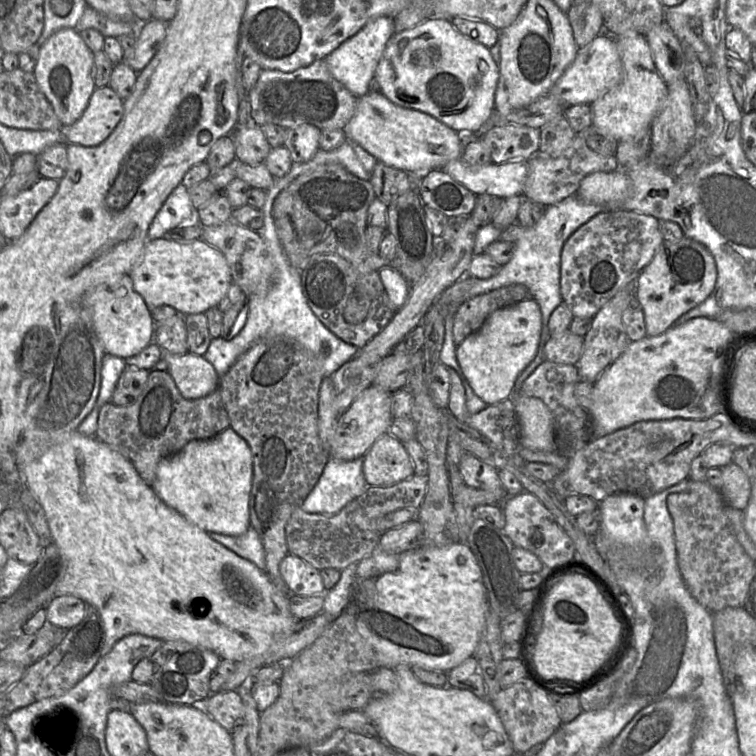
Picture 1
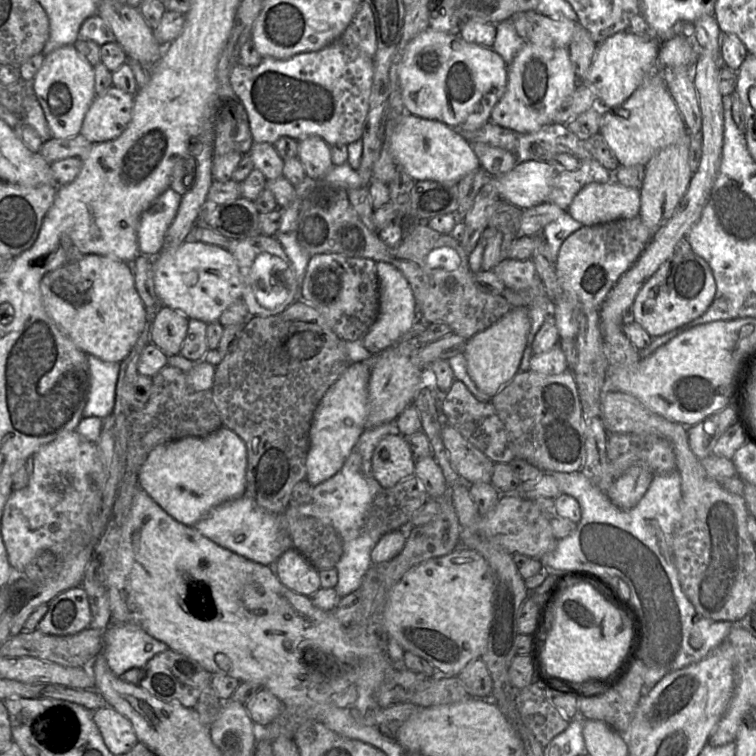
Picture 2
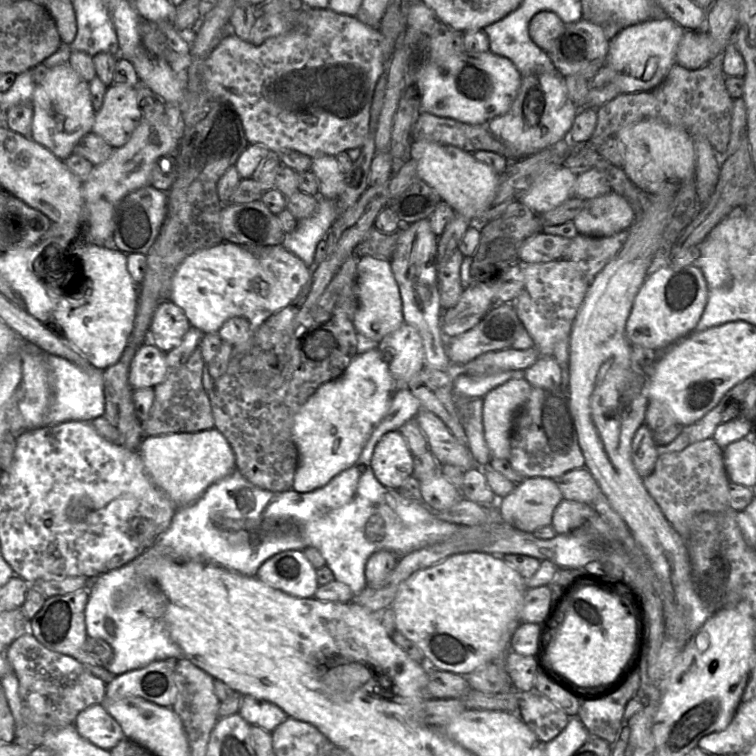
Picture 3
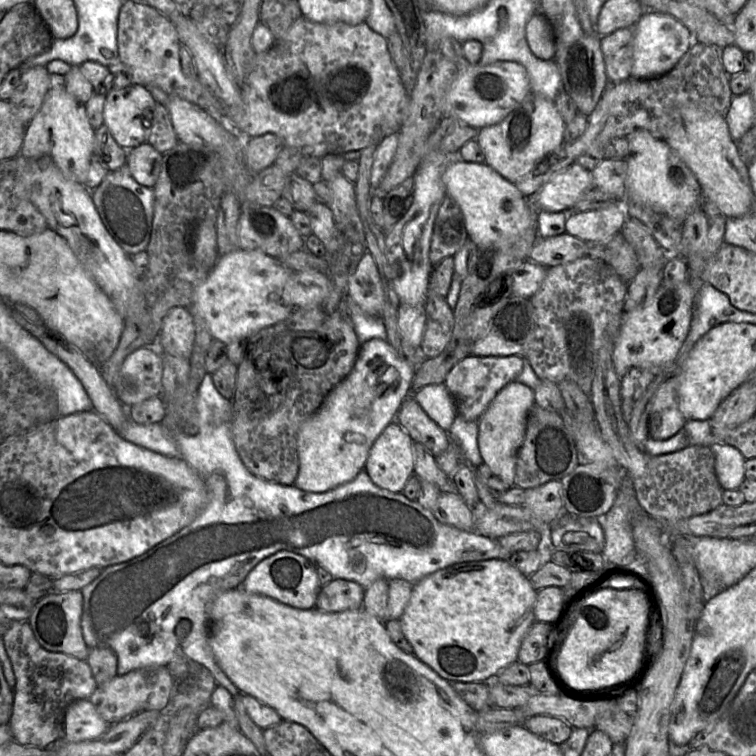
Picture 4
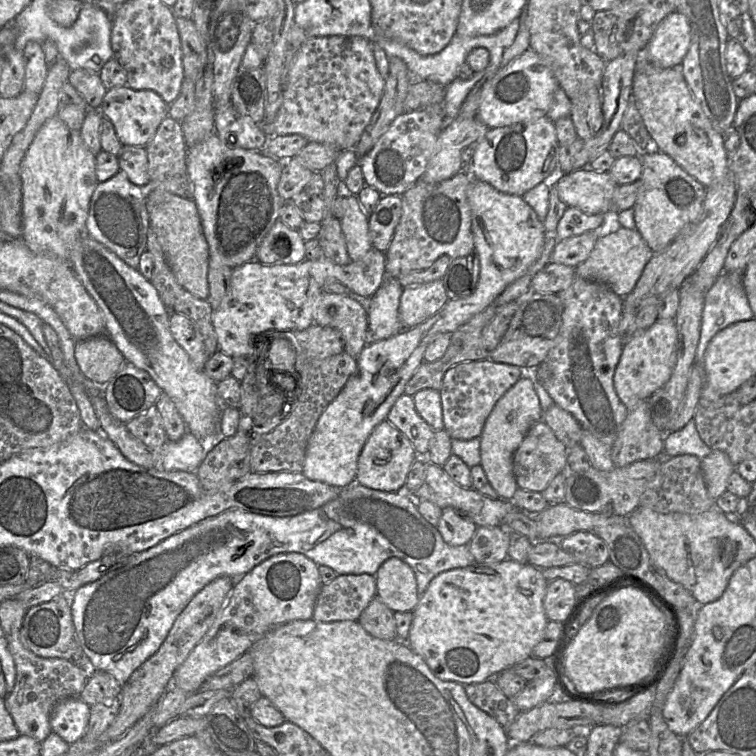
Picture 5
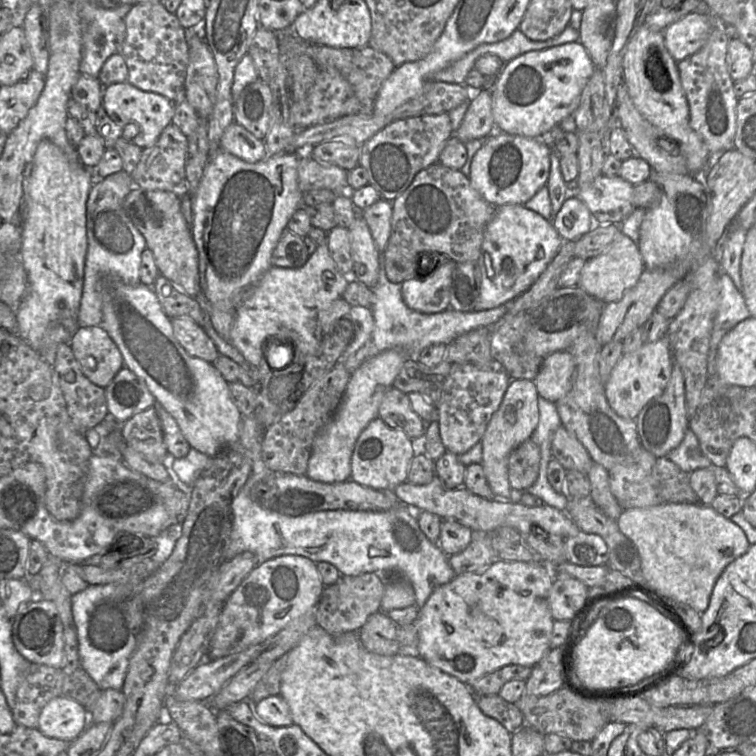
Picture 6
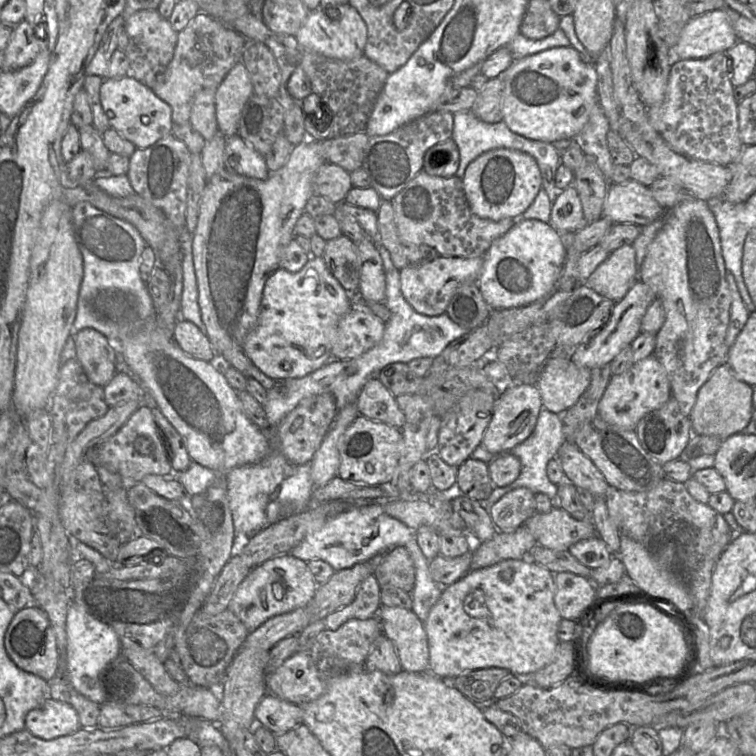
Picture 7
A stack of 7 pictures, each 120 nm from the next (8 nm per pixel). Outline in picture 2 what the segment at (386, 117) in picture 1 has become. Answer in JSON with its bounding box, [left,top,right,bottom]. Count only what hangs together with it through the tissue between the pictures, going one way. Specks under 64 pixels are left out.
[389,112,481,184]

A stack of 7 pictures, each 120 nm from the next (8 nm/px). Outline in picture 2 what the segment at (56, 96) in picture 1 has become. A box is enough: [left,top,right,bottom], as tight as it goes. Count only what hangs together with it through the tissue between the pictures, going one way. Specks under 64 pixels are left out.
[33,44,95,138]

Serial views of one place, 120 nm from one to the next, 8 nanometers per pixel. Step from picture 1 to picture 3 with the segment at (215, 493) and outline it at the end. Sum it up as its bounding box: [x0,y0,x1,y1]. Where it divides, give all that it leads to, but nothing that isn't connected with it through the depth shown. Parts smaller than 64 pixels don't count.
[139,428,235,508]

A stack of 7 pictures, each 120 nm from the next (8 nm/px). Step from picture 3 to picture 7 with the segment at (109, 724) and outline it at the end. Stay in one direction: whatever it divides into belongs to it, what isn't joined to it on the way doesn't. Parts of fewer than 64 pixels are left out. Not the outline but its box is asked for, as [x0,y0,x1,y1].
[25,697,81,740]

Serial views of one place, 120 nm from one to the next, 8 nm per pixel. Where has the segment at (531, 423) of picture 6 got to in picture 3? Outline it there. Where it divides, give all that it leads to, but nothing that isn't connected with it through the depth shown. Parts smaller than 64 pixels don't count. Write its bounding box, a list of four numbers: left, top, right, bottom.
[482,379,531,459]

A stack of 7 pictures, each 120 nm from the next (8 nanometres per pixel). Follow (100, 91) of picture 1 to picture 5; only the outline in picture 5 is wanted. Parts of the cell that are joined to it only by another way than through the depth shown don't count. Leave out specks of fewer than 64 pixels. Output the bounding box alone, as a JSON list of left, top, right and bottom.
[100,85,169,147]

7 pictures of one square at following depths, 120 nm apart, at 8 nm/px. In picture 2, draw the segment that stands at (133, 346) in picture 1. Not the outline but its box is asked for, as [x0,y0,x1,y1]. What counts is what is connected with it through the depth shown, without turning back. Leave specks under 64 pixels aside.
[40,248,151,363]

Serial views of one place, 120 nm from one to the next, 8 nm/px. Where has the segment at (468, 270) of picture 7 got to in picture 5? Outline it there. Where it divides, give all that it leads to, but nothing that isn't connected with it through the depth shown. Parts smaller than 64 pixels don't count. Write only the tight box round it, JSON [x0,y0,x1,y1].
[399,279,448,328]

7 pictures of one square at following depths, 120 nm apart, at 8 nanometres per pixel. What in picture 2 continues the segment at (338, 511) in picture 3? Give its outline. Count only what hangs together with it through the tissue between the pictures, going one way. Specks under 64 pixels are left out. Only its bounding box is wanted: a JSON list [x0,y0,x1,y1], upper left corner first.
[194,422,395,598]

